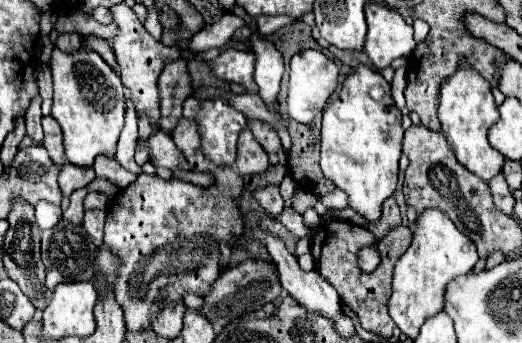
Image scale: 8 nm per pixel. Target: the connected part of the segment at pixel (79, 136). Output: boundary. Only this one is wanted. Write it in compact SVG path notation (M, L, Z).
M79 48L71 54L55 50L51 60L51 74L55 90L51 114L63 130L67 160L77 166L93 166L97 154L113 156L125 114L121 78L97 52L85 48Z

